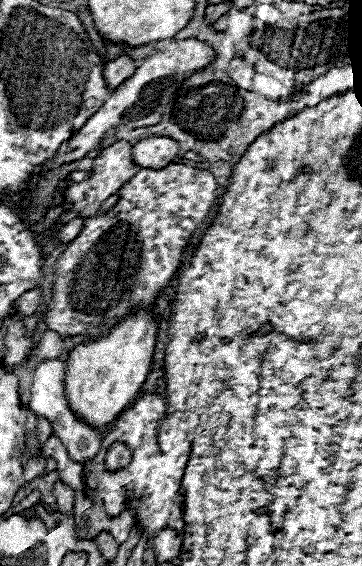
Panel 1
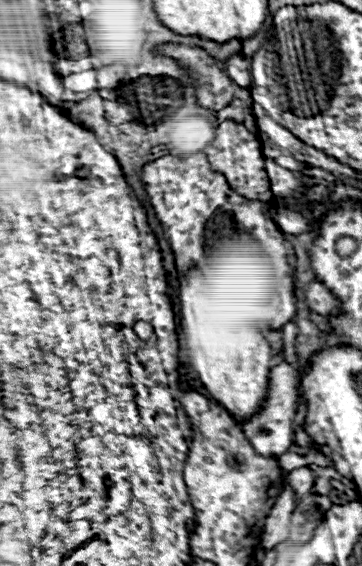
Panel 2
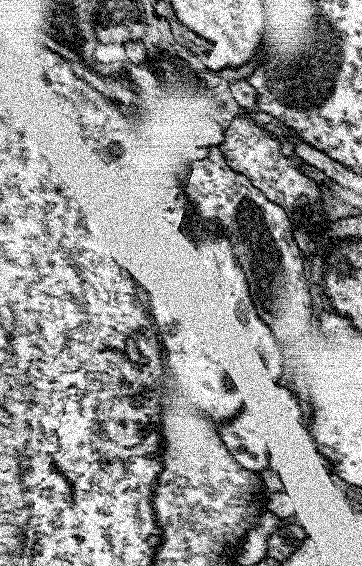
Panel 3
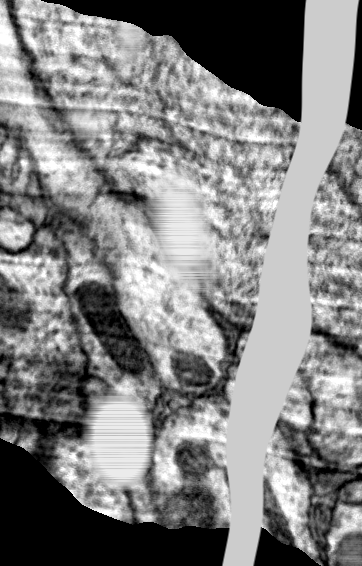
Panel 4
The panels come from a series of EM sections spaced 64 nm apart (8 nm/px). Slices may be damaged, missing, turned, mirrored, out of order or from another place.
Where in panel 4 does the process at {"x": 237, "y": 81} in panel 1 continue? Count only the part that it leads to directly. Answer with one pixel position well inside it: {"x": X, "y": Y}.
{"x": 9, "y": 155}

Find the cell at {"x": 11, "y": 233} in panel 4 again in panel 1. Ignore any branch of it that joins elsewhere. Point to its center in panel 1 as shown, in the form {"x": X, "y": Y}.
{"x": 154, "y": 152}

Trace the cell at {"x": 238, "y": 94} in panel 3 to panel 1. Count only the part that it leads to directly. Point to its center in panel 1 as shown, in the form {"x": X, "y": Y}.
{"x": 117, "y": 72}

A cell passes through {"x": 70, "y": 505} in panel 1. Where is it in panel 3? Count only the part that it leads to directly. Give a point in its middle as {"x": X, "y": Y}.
{"x": 282, "y": 504}

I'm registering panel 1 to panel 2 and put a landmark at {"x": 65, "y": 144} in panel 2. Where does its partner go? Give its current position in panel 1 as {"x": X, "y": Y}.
{"x": 282, "y": 154}

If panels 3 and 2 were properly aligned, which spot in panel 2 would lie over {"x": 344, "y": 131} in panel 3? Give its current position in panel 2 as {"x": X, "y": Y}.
{"x": 340, "y": 132}

